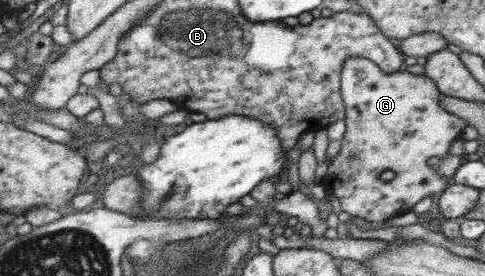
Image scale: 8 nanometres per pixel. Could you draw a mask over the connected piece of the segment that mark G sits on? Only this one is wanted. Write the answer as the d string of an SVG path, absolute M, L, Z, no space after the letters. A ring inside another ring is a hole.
M348 57L343 61L342 68L339 75L339 93L344 105L344 124L345 131L342 139L340 140L341 149L337 152L337 155L332 160L328 161L327 172L321 178L320 184L326 191L326 195L334 195L337 197L337 201L340 203L340 209L348 213L354 220L356 217L361 217L365 221L379 222L389 219L393 216L400 216L411 211L412 207L419 201L428 195L435 195L435 193L441 193L443 189L447 187L447 181L445 181L444 175L439 175L435 169L429 169L425 167L427 159L429 157L445 157L447 151L449 151L449 145L451 141L461 133L461 129L465 127L465 121L461 121L460 117L455 117L452 113L446 111L441 105L438 104L440 90L433 83L432 79L423 74L411 74L406 72L405 69L401 71L394 71L390 74L384 74L379 70L378 66L369 59L364 57ZM385 169L390 169L395 173L395 177L391 180L384 182L379 179L379 174Z

